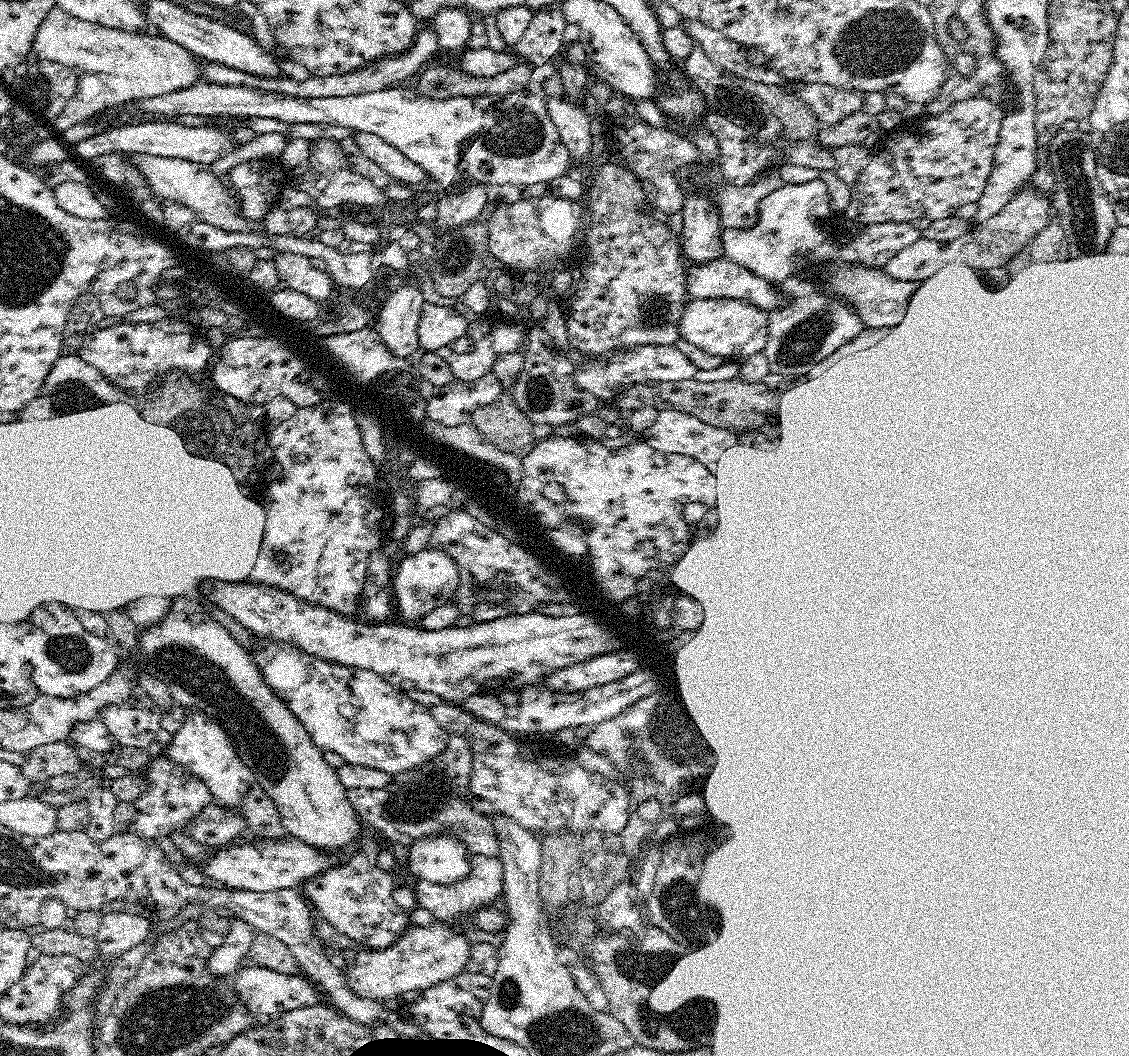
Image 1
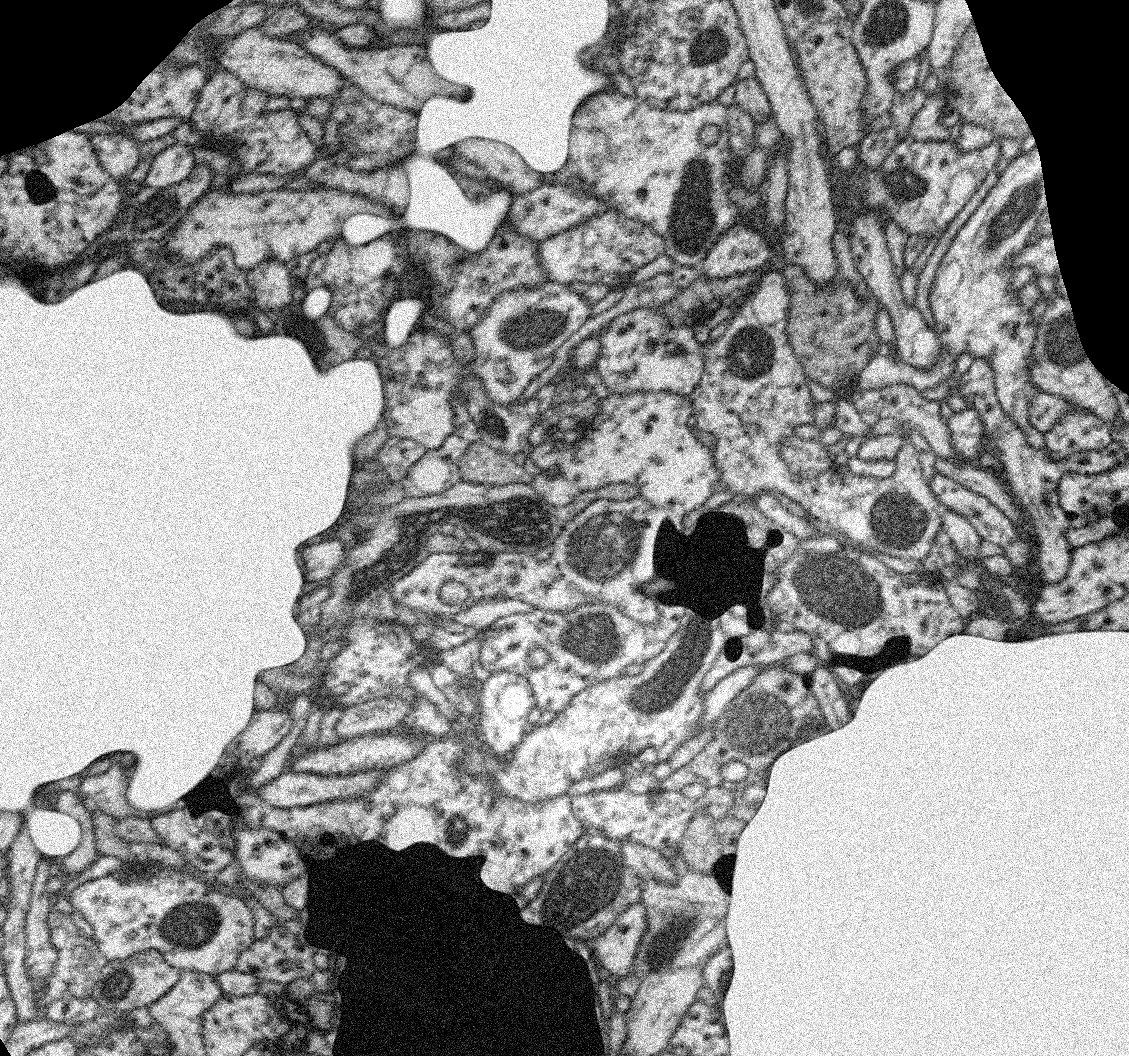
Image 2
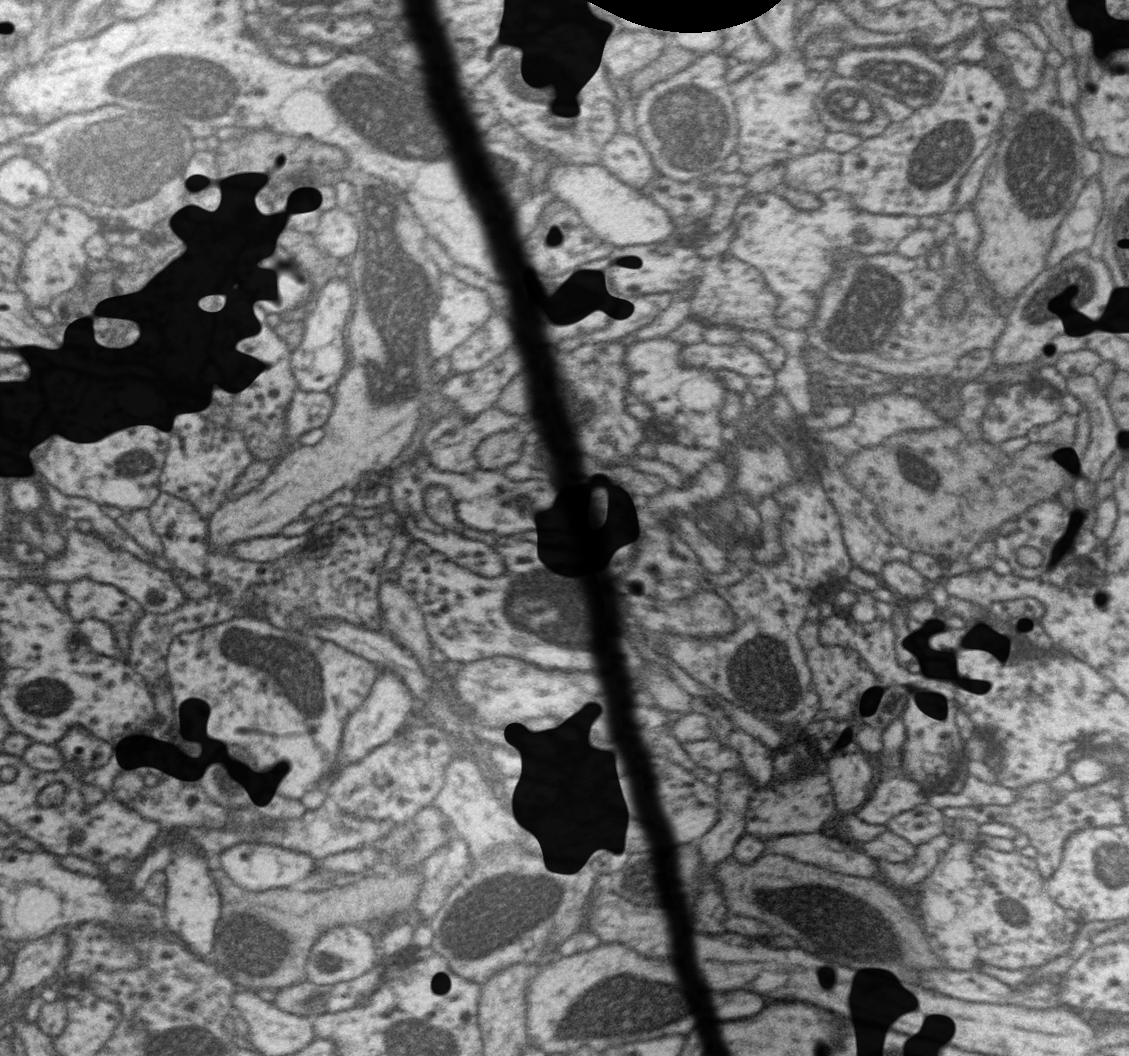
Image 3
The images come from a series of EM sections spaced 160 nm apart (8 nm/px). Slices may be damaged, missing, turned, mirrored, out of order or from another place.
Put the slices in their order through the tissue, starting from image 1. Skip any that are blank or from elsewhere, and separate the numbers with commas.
1, 2, 3

